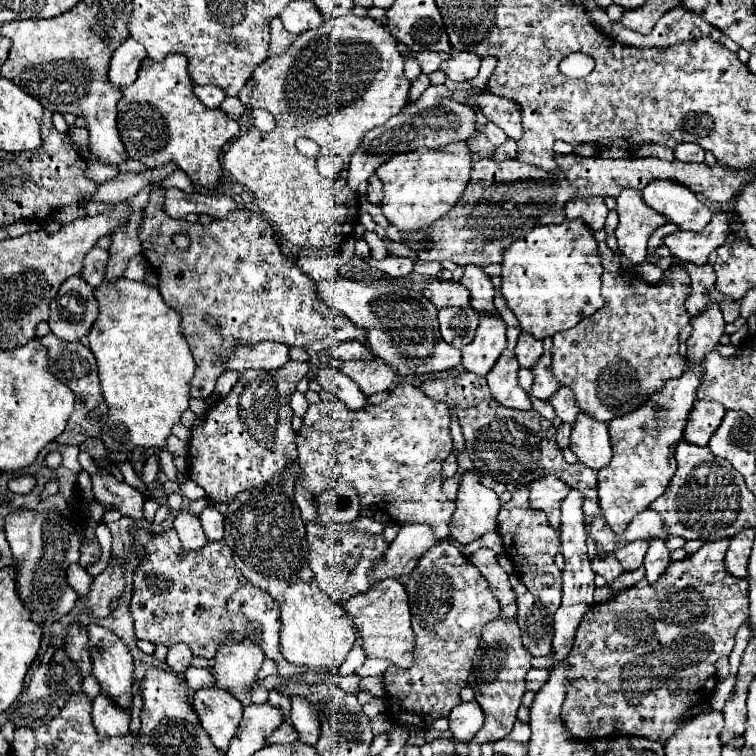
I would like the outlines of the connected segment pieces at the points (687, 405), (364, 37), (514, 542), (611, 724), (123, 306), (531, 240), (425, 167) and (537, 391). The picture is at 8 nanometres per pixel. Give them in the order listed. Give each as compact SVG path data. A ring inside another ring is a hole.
M710 303L702 315L690 321L692 323L692 335L688 339L688 361L686 371L680 379L670 379L664 383L662 389L652 393L644 401L644 405L636 407L634 411L616 417L608 423L610 437L612 437L612 461L598 471L598 497L600 507L604 511L604 521L612 527L616 535L622 535L626 525L632 521L632 517L640 511L644 511L654 499L658 499L666 485L670 483L676 461L674 461L674 447L684 435L684 425L688 423L688 415L696 401L696 391L702 383L704 373L704 357L708 351L716 351L720 345L720 339L724 335L726 321L722 317L722 311L716 303Z
M350 13L336 19L324 19L320 27L298 35L292 49L272 61L284 63L282 73L286 77L284 89L290 93L286 99L288 103L272 109L276 119L276 127L272 131L248 131L244 141L238 137L238 141L230 145L224 153L224 169L236 183L252 191L258 209L276 225L286 241L300 247L334 249L354 233L360 213L360 197L346 187L348 157L356 151L366 131L384 125L388 117L400 113L408 103L410 81L404 77L404 59L398 51L398 41L388 33L388 29L384 29L384 25L376 23L372 17L356 17ZM298 137L314 139L320 145L320 153L314 157L300 155L294 147Z
M520 487L518 493L512 495L512 499L502 505L498 513L498 533L504 541L504 551L508 559L514 563L514 569L520 577L520 581L528 587L528 591L542 601L542 605L548 609L550 615L558 609L562 597L560 597L560 569L554 565L554 557L560 551L560 537L558 531L548 525L548 517L544 513L530 509L528 505L528 489Z
M728 541L704 543L686 559L672 561L656 583L642 579L610 601L592 605L582 617L572 651L566 657L572 667L568 675L572 685L562 705L562 721L576 739L594 741L608 735L638 735L666 741L680 727L688 707L708 703L716 689L716 661L732 653L738 627L750 625L748 579L732 577L724 569L726 549Z
M118 279L116 285L102 283L96 289L96 299L100 305L100 317L90 329L90 349L98 361L98 375L102 383L102 393L108 403L108 421L104 425L104 445L110 451L122 451L122 441L126 449L134 447L158 447L166 445L170 429L180 423L182 413L188 409L190 401L190 381L196 371L194 357L188 349L186 337L182 333L182 317L166 301L162 301L158 287L148 283L138 283L130 279Z
M572 219L560 225L540 225L506 249L500 293L518 317L522 331L544 339L578 325L604 305L600 295L602 273L598 241L584 221Z
M464 141L452 143L444 149L416 149L398 153L376 175L384 183L382 213L400 231L418 231L444 217L462 197L472 171L472 153Z
M546 351L540 357L540 361L536 361L536 365L532 367L532 373L534 373L534 383L530 389L532 397L548 401L556 393L556 389L560 387L560 383L556 381L556 377L550 371L550 363L552 363L552 355Z

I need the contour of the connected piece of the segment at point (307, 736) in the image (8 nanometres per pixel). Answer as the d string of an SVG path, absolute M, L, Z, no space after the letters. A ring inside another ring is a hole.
M300 695L292 697L290 723L296 727L298 739L302 743L314 745L320 739L320 719L314 705L306 697L300 697Z

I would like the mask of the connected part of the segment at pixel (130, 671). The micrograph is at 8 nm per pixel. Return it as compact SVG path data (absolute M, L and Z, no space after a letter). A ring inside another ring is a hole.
M96 623L88 625L88 635L94 661L92 667L94 677L114 703L118 703L120 707L130 707L132 705L130 689L134 681L134 665L130 649L118 635Z

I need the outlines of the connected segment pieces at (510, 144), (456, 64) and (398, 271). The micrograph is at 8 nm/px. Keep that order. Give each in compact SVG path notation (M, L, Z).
M506 139L504 145L496 147L494 151L494 159L516 159L518 157L518 143L512 141L512 139Z
M452 49L452 59L442 63L440 67L452 81L462 83L462 81L470 81L478 75L480 69L480 57L476 57L474 53L468 51L456 51Z
M387 256L383 260L370 258L366 263L394 278L406 277L412 270L414 262L410 258Z

